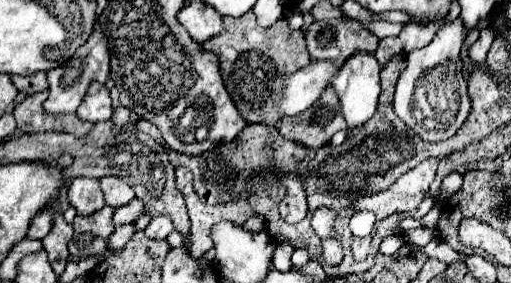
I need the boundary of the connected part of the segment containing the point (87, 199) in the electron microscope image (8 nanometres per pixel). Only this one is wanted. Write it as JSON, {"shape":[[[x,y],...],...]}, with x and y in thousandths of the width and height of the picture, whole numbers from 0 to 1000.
{"shape":[[[145,629],[133,657],[133,707],[157,763],[176,763],[204,735],[204,693],[196,678],[196,636]]]}

